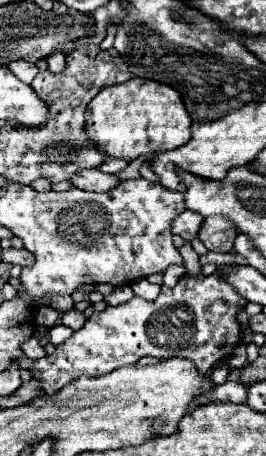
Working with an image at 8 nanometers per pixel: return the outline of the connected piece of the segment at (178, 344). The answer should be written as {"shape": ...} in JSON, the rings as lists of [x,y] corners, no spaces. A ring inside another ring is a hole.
{"shape":[[[185,274],[175,288],[161,286],[161,294],[155,302],[133,296],[125,304],[107,306],[103,312],[95,312],[81,330],[73,332],[69,340],[57,346],[55,354],[35,360],[27,368],[43,382],[45,394],[55,394],[81,376],[101,376],[125,364],[135,364],[143,356],[159,360],[189,358],[197,364],[199,372],[209,372],[215,362],[229,358],[239,344],[237,310],[245,304],[247,300],[221,280],[221,274],[199,274],[197,278]]]}

